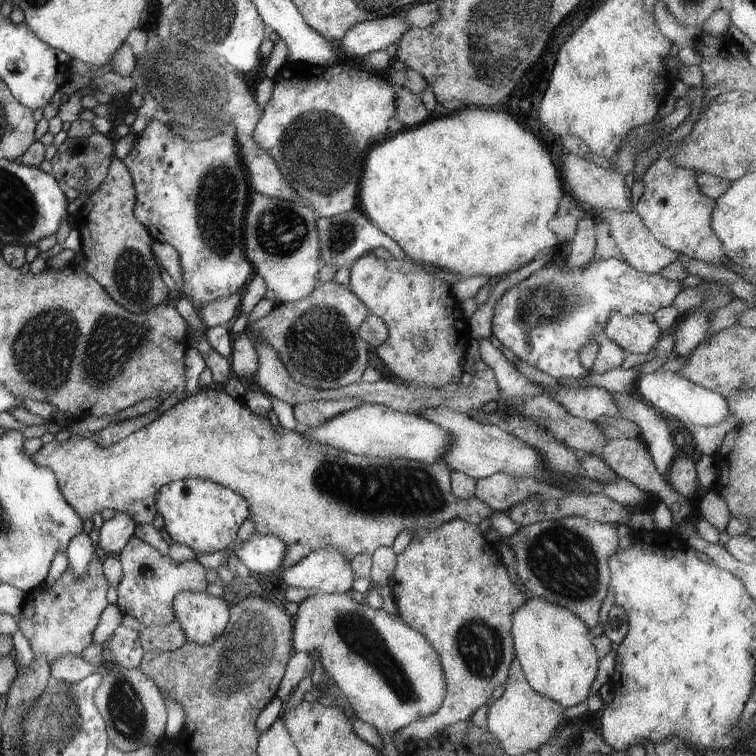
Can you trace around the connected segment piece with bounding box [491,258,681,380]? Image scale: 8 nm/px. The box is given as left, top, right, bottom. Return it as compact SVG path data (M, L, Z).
M591 260L583 268L567 268L565 264L549 262L541 270L533 272L527 276L523 282L511 286L493 306L493 316L491 316L491 334L505 346L509 348L517 360L523 360L531 364L533 368L553 376L555 380L561 376L571 376L571 378L585 378L589 376L589 370L585 370L579 362L579 350L611 320L611 314L621 314L625 318L631 316L653 316L661 308L669 308L673 298L679 294L679 282L669 282L659 274L643 274L633 270L629 264L623 260Z

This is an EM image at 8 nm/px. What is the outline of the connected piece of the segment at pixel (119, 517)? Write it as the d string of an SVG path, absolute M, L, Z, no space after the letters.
M117 512L111 520L103 522L97 544L99 556L117 556L133 536L133 530L135 530L133 520L121 512Z

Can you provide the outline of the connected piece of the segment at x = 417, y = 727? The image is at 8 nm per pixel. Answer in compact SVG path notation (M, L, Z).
M451 520L435 530L415 532L411 544L401 554L397 554L397 566L389 580L391 596L397 602L397 614L407 626L417 630L431 642L433 650L439 654L439 662L443 666L443 676L447 682L447 696L433 716L419 718L409 726L397 730L405 744L439 736L449 724L455 724L459 720L467 722L473 712L489 700L491 692L507 682L511 660L515 658L511 616L521 604L527 602L527 598L525 590L519 590L509 580L499 554L493 552L493 548L489 548L485 542L487 540L483 538L477 524L469 524L465 520Z

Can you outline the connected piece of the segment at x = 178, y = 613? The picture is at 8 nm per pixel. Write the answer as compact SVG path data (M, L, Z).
M181 592L173 598L175 622L181 624L189 644L211 646L229 626L223 598Z

